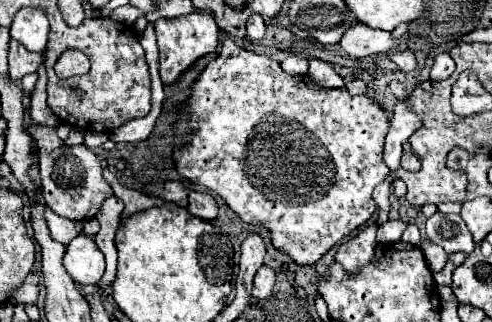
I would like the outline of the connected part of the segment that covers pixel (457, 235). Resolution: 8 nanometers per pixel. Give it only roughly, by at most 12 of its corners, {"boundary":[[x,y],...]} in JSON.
{"boundary":[[435,212],[427,238],[451,252],[471,254],[473,236],[459,214]]}

